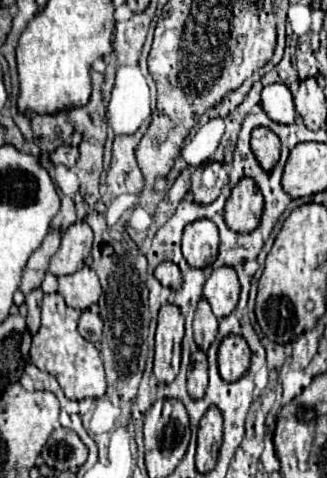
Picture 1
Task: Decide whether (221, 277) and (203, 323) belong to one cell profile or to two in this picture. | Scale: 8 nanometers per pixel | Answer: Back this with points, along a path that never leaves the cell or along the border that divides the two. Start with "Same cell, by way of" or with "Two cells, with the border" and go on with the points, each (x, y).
Two cells, with the border (203, 297), (208, 301), (208, 304), (210, 304), (214, 316), (216, 316), (216, 318), (218, 318), (219, 321)

